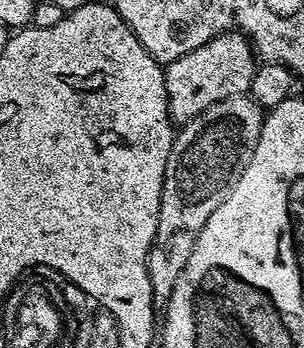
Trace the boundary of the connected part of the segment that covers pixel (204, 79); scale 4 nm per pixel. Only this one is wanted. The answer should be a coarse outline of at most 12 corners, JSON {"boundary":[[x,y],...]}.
{"boundary":[[241,31],[164,69],[171,122],[249,94],[254,46]]}

